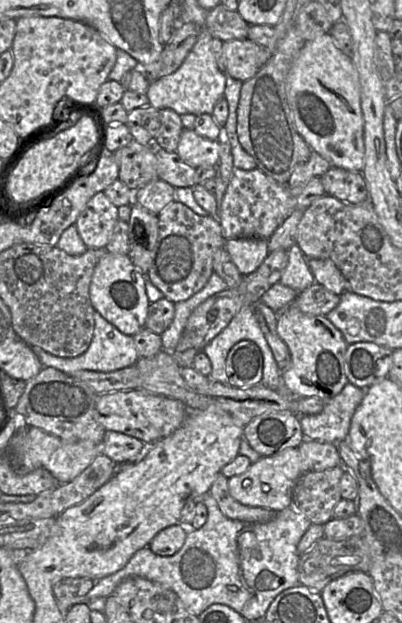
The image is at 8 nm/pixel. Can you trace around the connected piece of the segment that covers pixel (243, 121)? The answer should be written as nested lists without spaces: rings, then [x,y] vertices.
[[[295,25],[277,43],[266,63],[253,78],[243,82],[237,107],[237,137],[242,148],[254,159],[256,169],[280,184],[286,184],[293,171],[311,155],[312,149],[297,132],[287,102],[289,70],[305,44]]]

